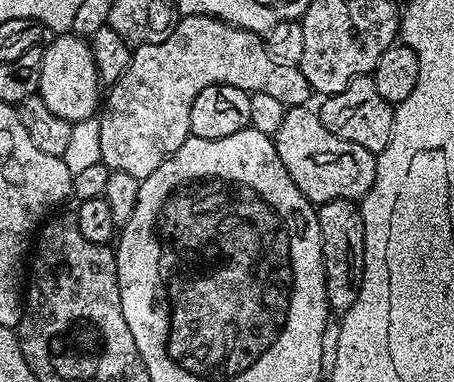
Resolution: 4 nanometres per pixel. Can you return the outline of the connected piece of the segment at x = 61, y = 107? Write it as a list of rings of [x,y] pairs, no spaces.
[[[59,35],[51,46],[43,49],[41,83],[37,96],[61,119],[69,122],[84,121],[96,116],[101,105],[101,82],[90,44],[78,35]]]

